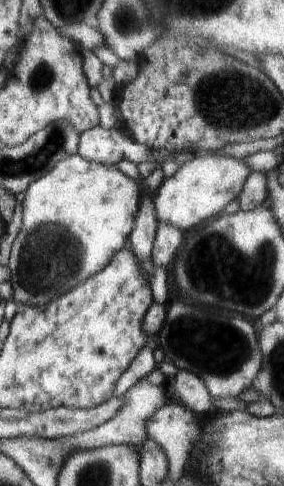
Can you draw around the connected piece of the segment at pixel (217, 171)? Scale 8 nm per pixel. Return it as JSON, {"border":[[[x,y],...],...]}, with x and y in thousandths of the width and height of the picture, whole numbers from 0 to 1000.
{"border":[[[687,319],[665,333],[648,333],[609,362],[581,366],[563,379],[539,409],[549,451],[616,465],[655,486],[680,467],[701,467],[704,457],[785,436],[799,420],[842,403],[877,354],[877,342],[852,325]]]}

